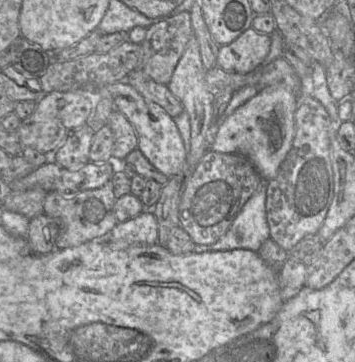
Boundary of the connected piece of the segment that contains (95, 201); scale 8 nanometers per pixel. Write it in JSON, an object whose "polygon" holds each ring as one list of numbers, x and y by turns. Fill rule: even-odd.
{"polygon":[[112,179,100,188,83,190,74,195,63,195,57,191,47,192,43,212,53,219,50,225,54,231,55,225,58,225,56,249,74,247,93,239,107,237,118,223,114,210,115,200]]}

